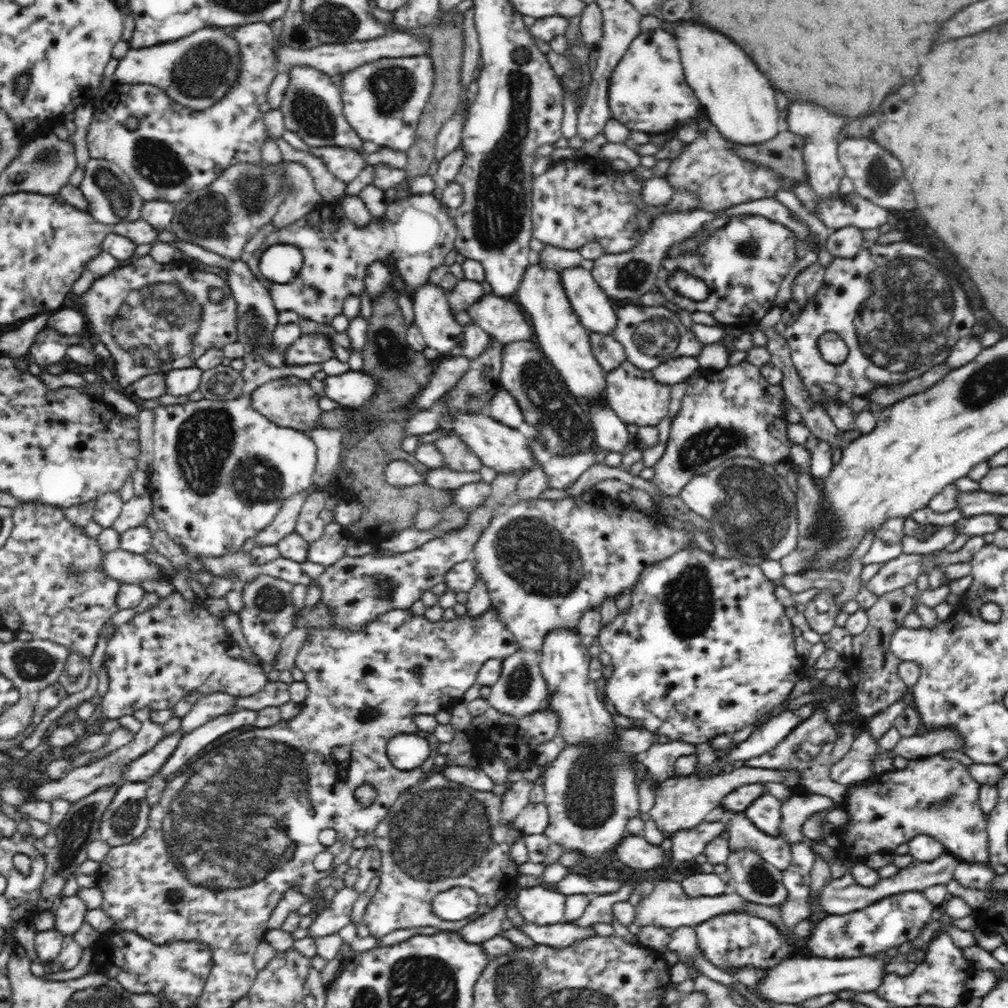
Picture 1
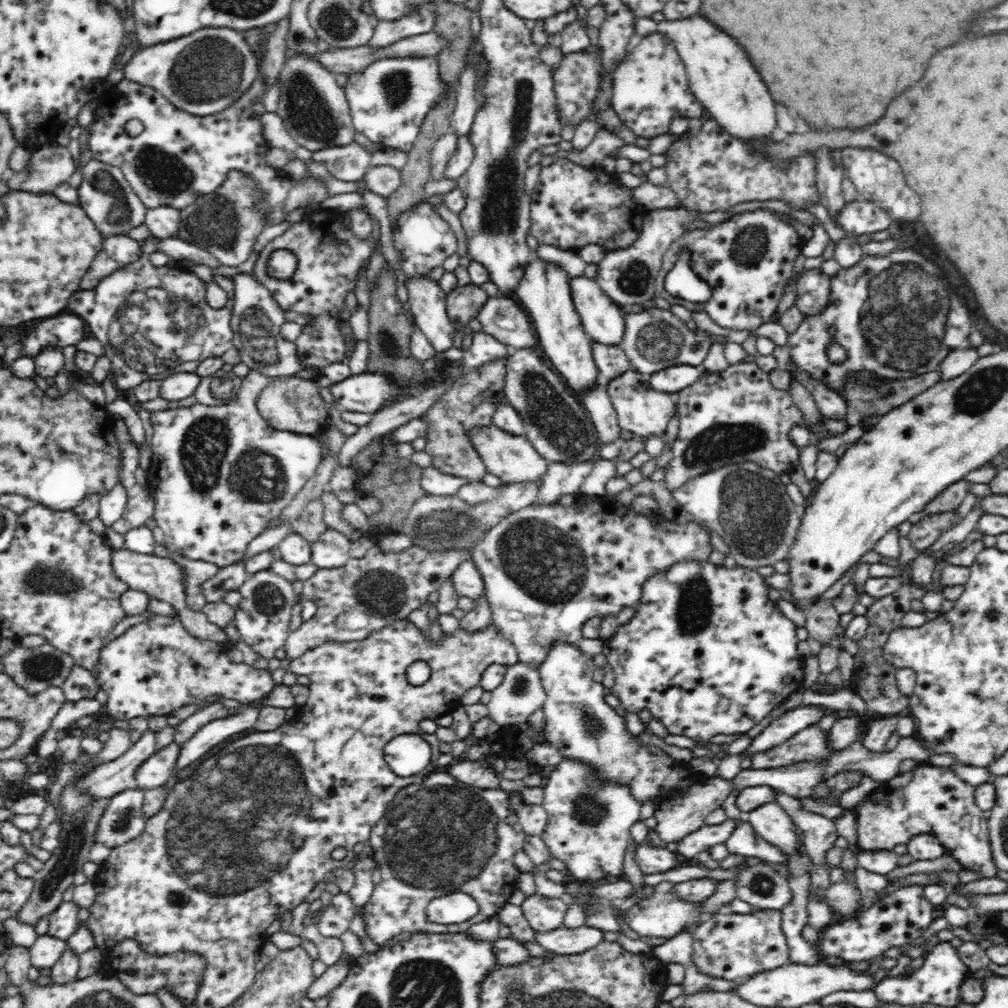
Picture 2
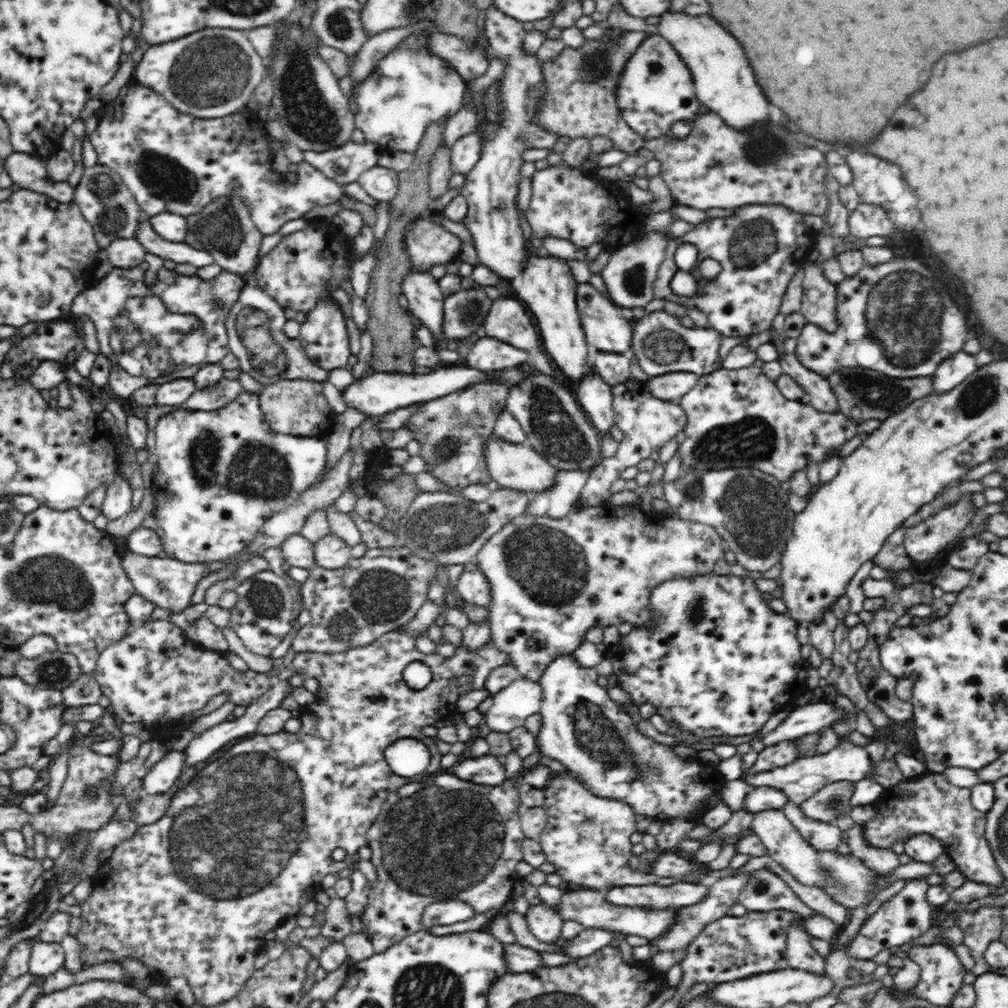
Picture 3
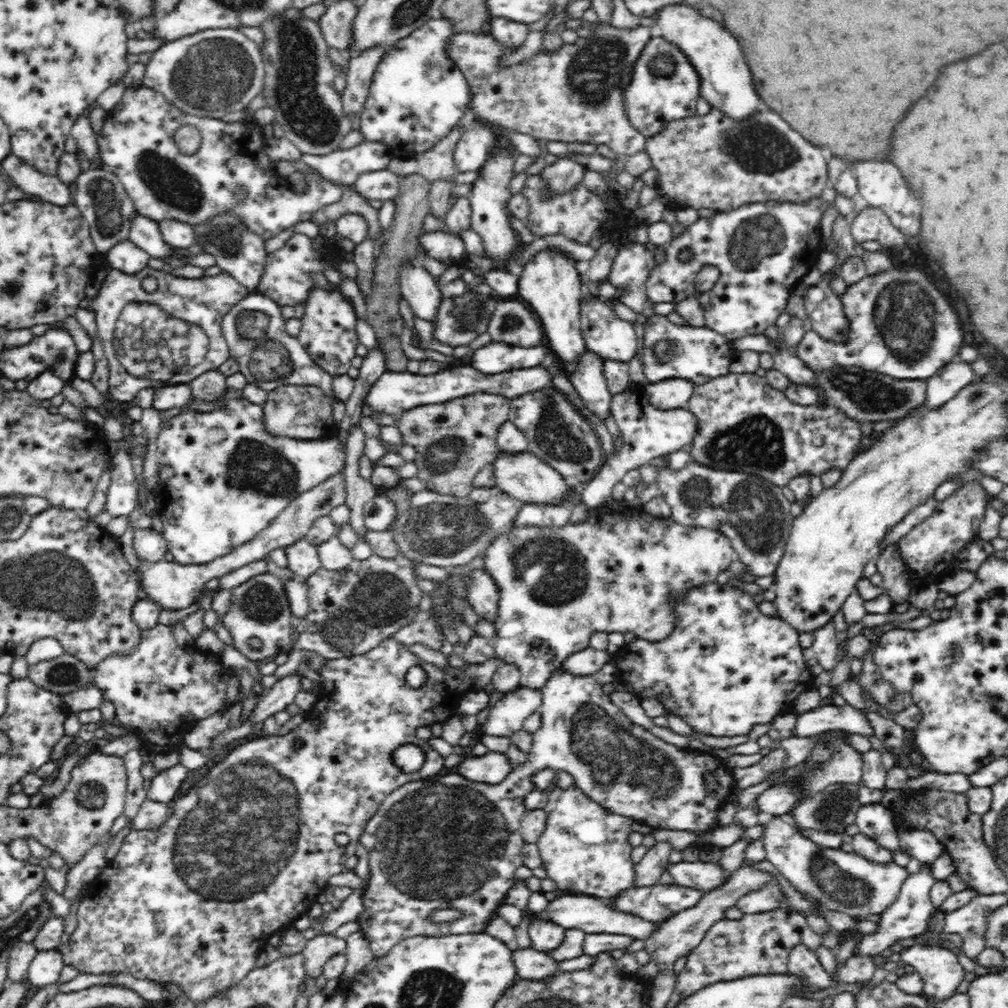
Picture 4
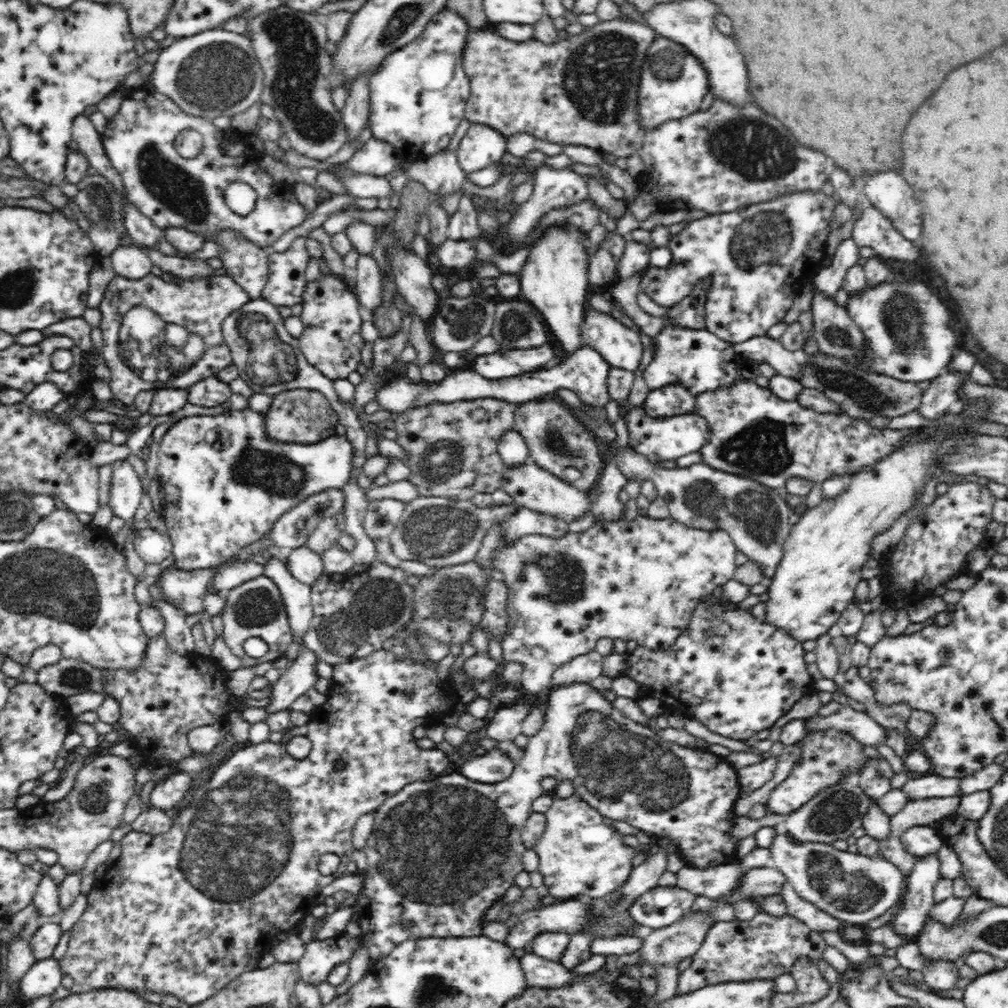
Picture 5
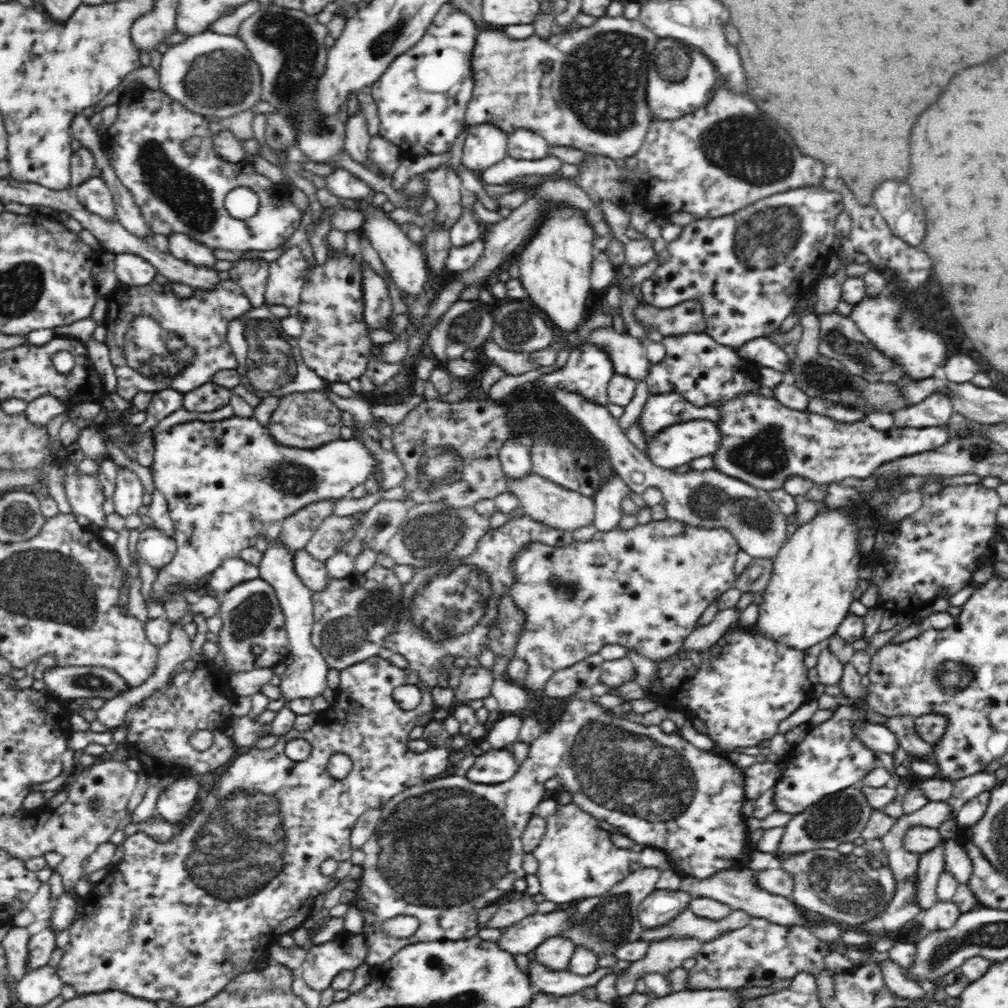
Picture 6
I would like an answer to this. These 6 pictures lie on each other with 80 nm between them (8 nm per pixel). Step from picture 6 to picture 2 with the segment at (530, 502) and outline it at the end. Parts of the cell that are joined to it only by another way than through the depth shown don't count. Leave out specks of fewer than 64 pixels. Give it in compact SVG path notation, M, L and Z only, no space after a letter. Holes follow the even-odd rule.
M484 423L467 428L467 438L474 445L475 452L478 452L484 461L487 472L500 478L502 484L518 484L518 482L542 482L548 461L536 452L533 443L525 434L513 434L510 431L502 430L493 423Z

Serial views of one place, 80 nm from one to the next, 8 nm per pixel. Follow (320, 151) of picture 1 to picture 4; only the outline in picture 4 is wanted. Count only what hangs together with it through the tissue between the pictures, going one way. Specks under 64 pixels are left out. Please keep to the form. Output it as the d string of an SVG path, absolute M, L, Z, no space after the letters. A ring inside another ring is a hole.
M363 141L349 150L336 150L325 156L303 154L302 162L330 181L352 186L358 176L387 170L390 147L380 142Z

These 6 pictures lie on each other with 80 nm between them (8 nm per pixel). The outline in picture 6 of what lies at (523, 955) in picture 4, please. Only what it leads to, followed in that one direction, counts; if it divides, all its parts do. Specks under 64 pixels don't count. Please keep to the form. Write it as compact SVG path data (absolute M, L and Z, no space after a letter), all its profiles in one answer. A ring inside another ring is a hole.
M531 961L528 978L535 993L553 994L554 996L570 996L588 986L594 986L606 976L606 967L599 967L596 972L580 976L569 970L552 970L546 968L540 961Z

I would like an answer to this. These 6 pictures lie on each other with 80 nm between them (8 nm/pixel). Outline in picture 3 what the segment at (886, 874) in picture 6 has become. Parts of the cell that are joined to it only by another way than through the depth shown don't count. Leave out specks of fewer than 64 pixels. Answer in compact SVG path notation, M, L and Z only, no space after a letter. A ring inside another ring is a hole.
M762 810L754 813L751 828L764 843L768 856L788 870L800 884L804 886L818 886L822 888L836 904L848 910L854 910L862 904L869 904L876 892L874 880L885 876L872 869L868 869L862 861L855 859L851 854L839 856L835 851L819 852L811 848L810 843L804 839L799 830L788 820L782 810Z

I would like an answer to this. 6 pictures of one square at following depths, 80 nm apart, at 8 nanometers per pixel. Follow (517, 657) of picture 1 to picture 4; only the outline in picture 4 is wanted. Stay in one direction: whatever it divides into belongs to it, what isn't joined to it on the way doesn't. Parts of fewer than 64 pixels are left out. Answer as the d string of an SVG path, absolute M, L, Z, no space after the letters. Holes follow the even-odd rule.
M520 684L493 698L490 715L480 729L490 736L512 736L542 705L542 691Z

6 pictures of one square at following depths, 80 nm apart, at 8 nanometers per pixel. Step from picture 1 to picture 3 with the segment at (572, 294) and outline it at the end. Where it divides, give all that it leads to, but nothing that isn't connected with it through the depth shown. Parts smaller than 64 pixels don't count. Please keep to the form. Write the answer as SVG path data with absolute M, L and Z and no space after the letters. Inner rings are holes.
M588 282L577 284L576 302L587 344L602 352L625 354L630 348L631 335L634 330L630 328L630 321L622 315L622 308Z

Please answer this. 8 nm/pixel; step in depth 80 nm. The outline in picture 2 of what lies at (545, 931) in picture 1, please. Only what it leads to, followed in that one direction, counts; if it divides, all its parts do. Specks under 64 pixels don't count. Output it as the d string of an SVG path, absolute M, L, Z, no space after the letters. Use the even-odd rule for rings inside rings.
M586 925L534 933L538 944L556 954L578 954L604 939L604 931Z

